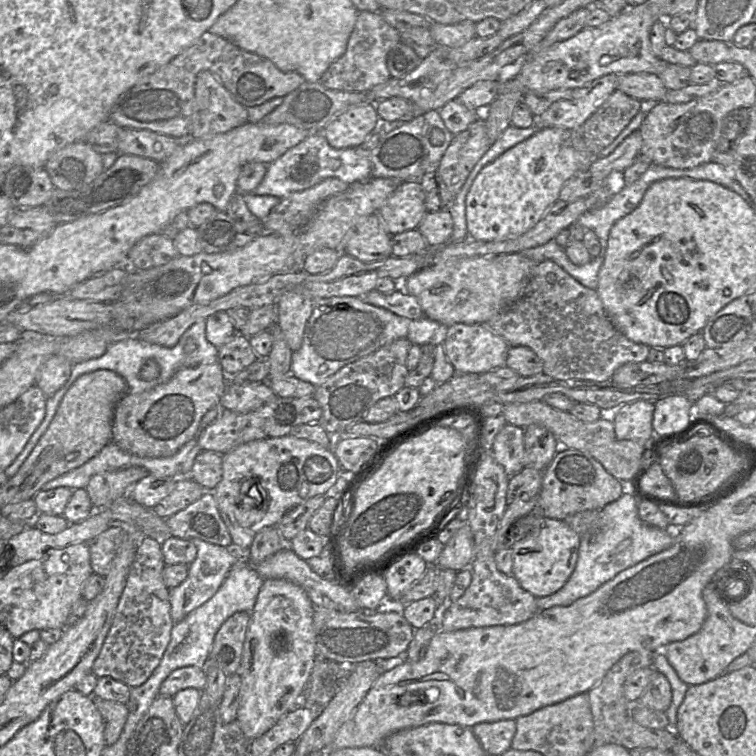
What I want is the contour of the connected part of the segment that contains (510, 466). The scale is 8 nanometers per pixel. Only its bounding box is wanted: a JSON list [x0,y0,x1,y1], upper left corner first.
[491,424,524,477]

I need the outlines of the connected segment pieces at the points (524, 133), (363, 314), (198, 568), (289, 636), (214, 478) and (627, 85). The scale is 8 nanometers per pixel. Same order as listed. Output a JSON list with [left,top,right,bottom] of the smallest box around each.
[[464,121,543,185],[291,297,444,387],[169,538,237,623],[236,579,317,739],[190,450,223,491],[617,72,667,104]]

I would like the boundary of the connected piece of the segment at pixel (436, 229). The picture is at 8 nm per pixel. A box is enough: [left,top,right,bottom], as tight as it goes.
[417,209,453,248]

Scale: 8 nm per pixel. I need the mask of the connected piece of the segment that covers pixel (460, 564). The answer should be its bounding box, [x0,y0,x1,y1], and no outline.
[435,523,473,572]

